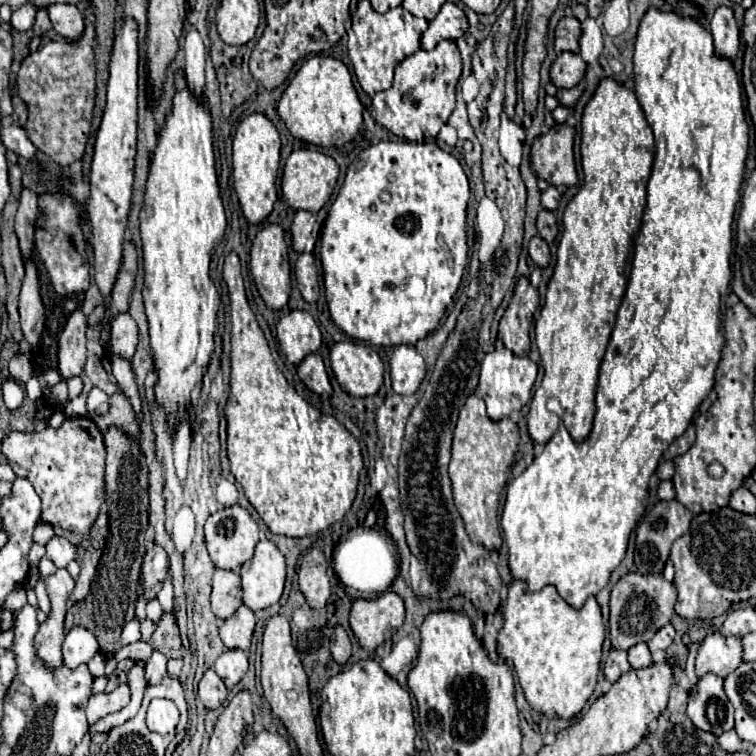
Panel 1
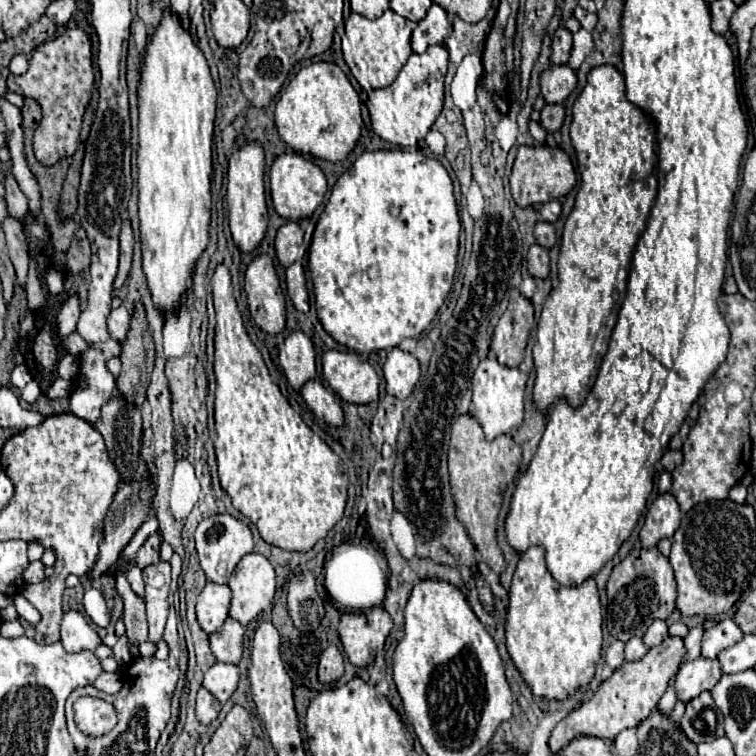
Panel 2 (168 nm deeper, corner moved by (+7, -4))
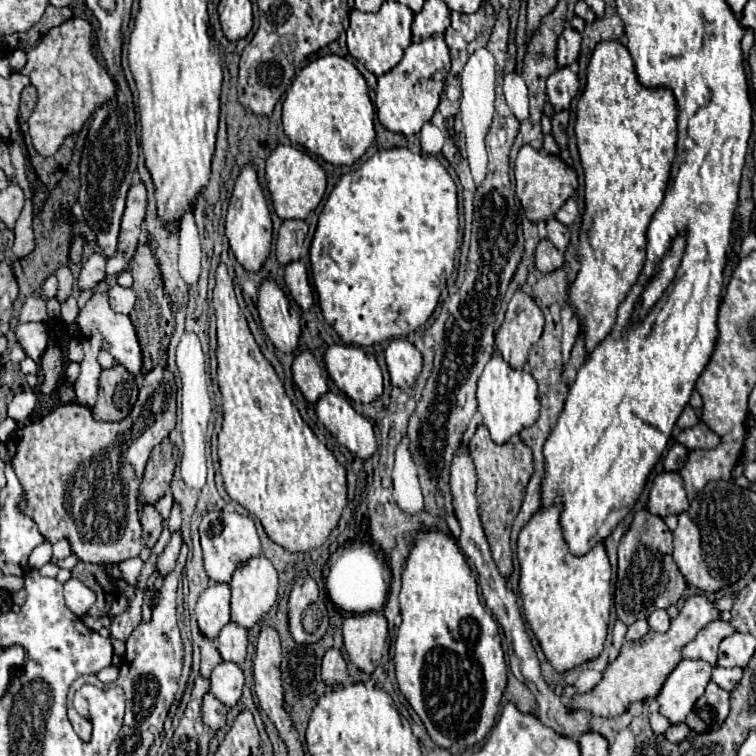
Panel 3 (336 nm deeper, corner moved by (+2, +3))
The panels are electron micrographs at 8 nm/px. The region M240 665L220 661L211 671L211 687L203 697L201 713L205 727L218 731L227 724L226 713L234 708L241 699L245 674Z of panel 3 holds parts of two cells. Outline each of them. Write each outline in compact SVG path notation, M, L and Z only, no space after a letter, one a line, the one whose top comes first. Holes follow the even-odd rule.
M220 661L209 677L211 694L214 694L227 709L234 708L243 693L245 674L240 668L240 665L234 662Z
M210 691L203 697L203 704L201 705L200 712L202 713L205 727L213 731L218 731L227 724L227 707L224 706L220 700L217 700Z

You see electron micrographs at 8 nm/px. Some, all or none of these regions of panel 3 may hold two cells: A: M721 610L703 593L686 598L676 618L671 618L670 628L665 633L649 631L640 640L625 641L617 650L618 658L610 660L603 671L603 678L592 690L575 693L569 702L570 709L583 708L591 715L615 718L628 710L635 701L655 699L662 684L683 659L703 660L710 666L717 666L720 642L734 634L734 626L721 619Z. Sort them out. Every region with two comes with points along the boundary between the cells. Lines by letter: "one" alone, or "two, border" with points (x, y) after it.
A: two, border (720, 618), (712, 619), (680, 651), (682, 659)

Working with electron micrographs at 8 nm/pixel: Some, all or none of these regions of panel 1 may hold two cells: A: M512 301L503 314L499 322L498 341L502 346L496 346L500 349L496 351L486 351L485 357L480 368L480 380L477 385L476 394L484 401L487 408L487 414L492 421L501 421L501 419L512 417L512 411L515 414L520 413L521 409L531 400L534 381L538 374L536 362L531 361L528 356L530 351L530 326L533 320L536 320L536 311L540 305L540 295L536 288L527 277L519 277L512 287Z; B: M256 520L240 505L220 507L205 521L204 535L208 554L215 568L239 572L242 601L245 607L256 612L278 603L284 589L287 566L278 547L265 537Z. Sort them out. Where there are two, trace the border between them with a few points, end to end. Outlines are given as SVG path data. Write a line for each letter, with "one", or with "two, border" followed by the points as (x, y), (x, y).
A: two, border (501, 346), (504, 346), (513, 354), (526, 356)
B: two, border (260, 536), (254, 547), (253, 554), (241, 565), (239, 572)

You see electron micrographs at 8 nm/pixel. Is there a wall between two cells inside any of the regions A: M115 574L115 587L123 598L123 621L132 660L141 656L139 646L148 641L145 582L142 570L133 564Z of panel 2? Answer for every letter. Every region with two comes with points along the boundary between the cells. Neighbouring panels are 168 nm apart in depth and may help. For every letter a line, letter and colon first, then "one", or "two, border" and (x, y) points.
A: two, border (127, 568), (125, 573), (126, 580), (130, 588), (144, 601)

